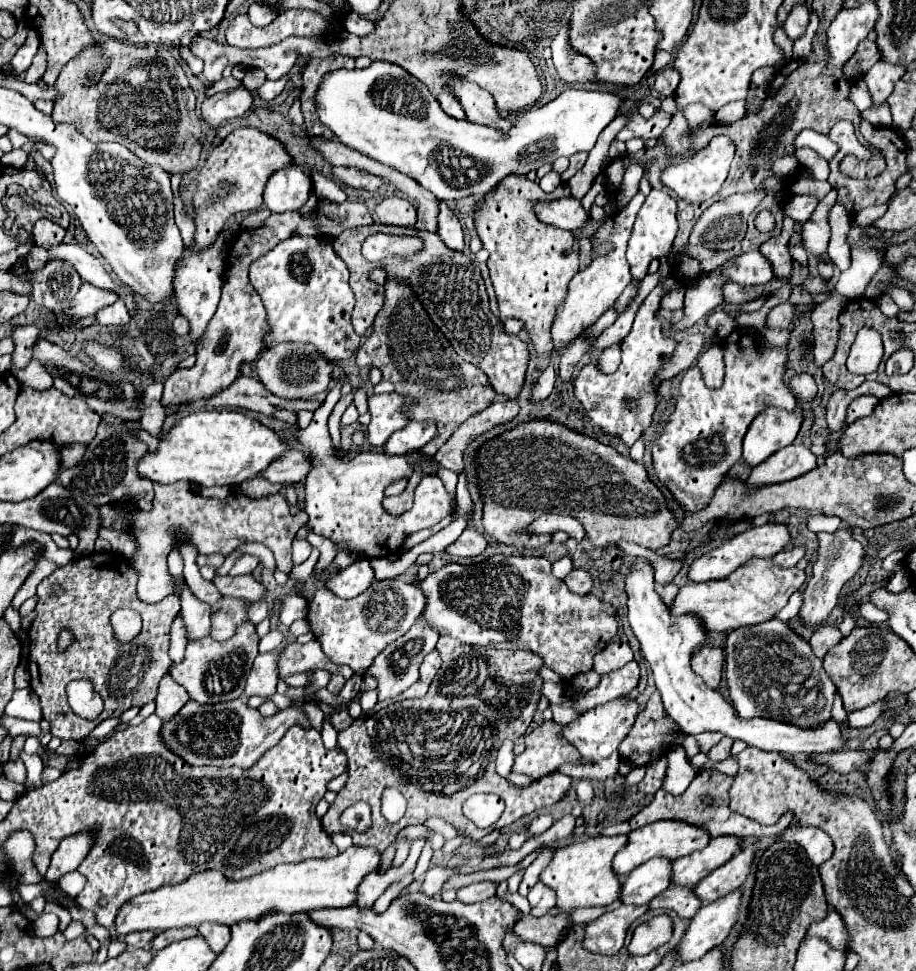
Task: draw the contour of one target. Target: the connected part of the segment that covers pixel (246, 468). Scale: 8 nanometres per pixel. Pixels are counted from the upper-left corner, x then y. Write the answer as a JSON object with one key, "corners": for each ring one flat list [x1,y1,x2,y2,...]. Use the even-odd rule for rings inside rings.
{"corners":[[197,411,183,415,159,437,155,451,147,451,137,463,137,473,153,483,189,481,195,485,239,485,255,479,277,455,291,449,279,435,239,411]]}

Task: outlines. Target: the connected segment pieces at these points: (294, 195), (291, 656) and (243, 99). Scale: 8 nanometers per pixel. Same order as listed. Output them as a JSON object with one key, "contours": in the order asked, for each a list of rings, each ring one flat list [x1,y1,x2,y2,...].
{"contours":[[[287,165,275,171,265,183,265,205,273,213,297,211,305,205,311,191,311,179,301,171,299,165]],[[311,639,305,645,289,643,289,647,283,651,281,663,279,663,281,679,287,677,287,675,293,675,293,673,315,671,315,669,325,669,329,673,341,673,345,679,351,679,351,675,353,675,353,671,347,665,335,665,321,651,321,645,317,643,317,639]],[[233,89,233,91,223,91,213,97,207,97,201,103,201,117,211,129,219,129,219,125,227,119,241,117,253,107,253,95,245,89]]]}

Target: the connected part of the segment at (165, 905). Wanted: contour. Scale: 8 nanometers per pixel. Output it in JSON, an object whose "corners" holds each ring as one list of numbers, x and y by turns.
{"corners":[[349,847,337,857,331,859,311,859,301,861,295,865,277,865,261,875,243,879,243,881,229,881,221,871,201,871,189,877,185,883,179,885,167,885,151,893,143,893,133,897,129,903,125,903,115,917,117,937,125,937,133,931,153,929,153,931,165,931,173,927,199,927,205,921,215,921,223,925,235,925,239,921,253,921,267,913,299,913,309,911,317,907,349,907,357,901,357,887,369,873,377,873,381,865,381,853,375,847]]}

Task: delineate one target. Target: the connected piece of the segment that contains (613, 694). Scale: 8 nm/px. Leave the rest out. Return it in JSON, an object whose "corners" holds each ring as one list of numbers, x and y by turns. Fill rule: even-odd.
{"corners":[[631,661,617,671,605,673,601,678,601,683,595,689,587,691,585,695,581,695,575,701,573,709,581,715,589,709,595,709,603,703,609,703,609,701,629,693,633,687,637,687,637,681,639,681,639,665,637,665,637,661]]}

